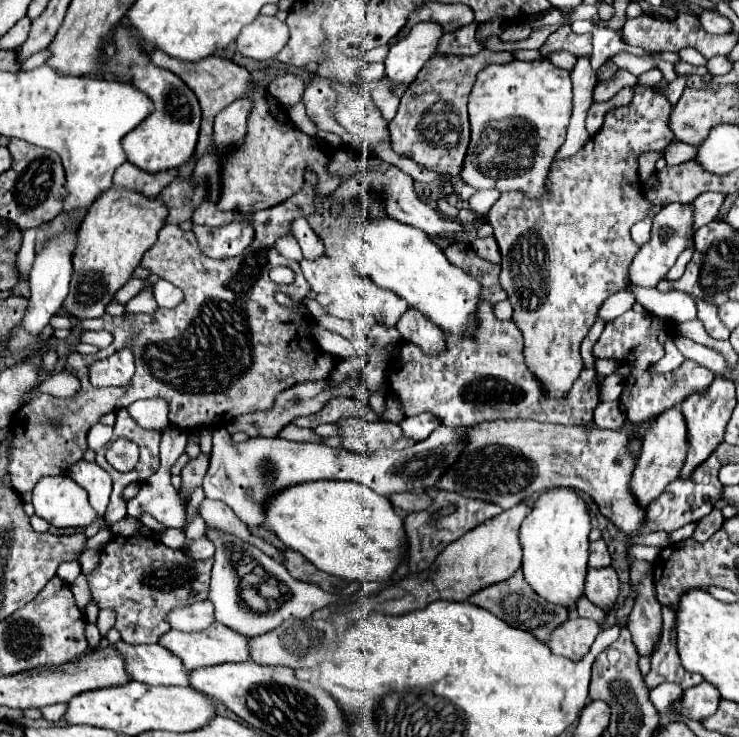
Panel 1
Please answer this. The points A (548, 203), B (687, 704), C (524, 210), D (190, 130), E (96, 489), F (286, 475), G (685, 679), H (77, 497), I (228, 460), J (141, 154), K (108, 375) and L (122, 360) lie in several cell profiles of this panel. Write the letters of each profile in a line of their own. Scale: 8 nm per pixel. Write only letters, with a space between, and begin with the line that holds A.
A C
B
D J
E
F I
G
H
K L

